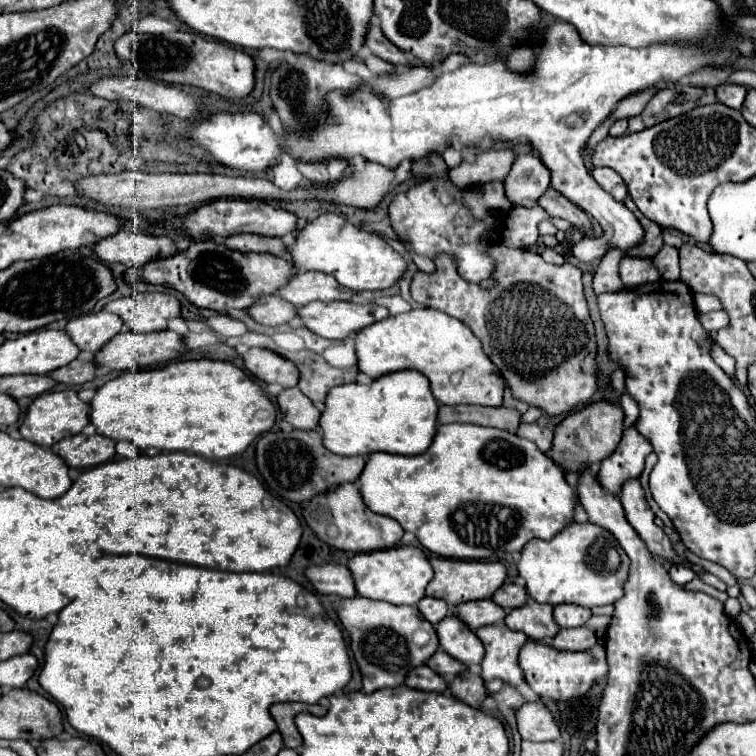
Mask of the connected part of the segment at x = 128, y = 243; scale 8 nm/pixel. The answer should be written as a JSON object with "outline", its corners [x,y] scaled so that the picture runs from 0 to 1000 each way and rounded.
{"outline":[[[157,304],[149,312],[131,317],[123,325],[126,339],[139,347],[157,347],[165,352],[189,352],[197,344],[234,336],[231,320],[218,312],[197,312],[179,304]]]}

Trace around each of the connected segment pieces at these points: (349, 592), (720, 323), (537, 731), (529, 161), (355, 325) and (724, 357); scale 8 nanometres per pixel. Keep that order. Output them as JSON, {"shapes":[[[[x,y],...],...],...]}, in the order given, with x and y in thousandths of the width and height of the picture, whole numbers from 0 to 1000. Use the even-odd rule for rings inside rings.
{"shapes":[[[[425,746],[403,751],[403,765],[422,786],[440,786],[451,791],[467,791],[472,783],[467,778],[464,757],[454,746]]],[[[956,409],[938,414],[923,414],[922,418],[933,437],[940,442],[942,447],[947,438],[964,431],[964,418]]],[[[694,929],[684,939],[684,963],[689,976],[702,981],[724,981],[742,974],[729,942],[713,929]]],[[[705,204],[687,206],[665,238],[668,259],[681,272],[708,272],[726,249],[726,225]]],[[[411,399],[393,407],[401,431],[433,450],[456,450],[459,444],[515,418],[512,407],[470,399]]],[[[943,458],[943,474],[948,476],[948,481],[967,497],[967,500],[972,500],[972,476],[954,460],[954,458]]]]}

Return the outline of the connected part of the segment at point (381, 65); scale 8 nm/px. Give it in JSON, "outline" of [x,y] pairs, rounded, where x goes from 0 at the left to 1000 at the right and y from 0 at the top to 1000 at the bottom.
{"outline":[[[488,74],[488,77],[483,77],[483,85],[485,85],[485,90],[496,98],[496,101],[501,101],[501,98],[512,98],[512,95],[522,95],[522,87],[517,87],[515,82],[509,82],[509,79],[504,79],[504,77],[499,77],[499,74]]]}

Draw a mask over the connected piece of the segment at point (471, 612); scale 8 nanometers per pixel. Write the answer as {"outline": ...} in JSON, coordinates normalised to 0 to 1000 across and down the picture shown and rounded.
{"outline":[[[628,794],[620,799],[604,799],[599,804],[599,815],[610,817],[620,831],[631,833],[644,825],[665,823],[668,807],[657,799],[652,799],[652,794]]]}

